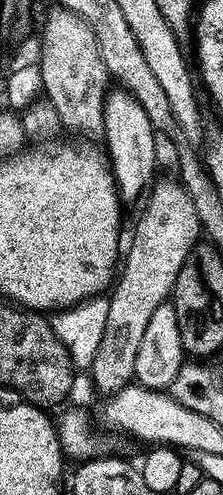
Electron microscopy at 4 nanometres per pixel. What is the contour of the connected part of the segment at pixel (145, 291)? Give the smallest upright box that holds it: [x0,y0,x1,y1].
[89,180,201,395]

